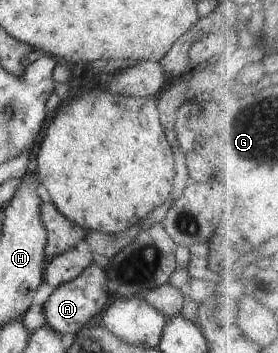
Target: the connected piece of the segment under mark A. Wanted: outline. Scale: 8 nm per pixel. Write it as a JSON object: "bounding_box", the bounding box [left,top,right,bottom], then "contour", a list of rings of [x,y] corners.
{"bounding_box":[43,258,109,336],"contour":[[[96,258],[94,264],[84,269],[74,280],[53,289],[53,293],[43,304],[45,325],[61,336],[77,335],[79,330],[87,327],[89,320],[92,322],[101,310],[106,309],[109,296],[105,262]]]}

